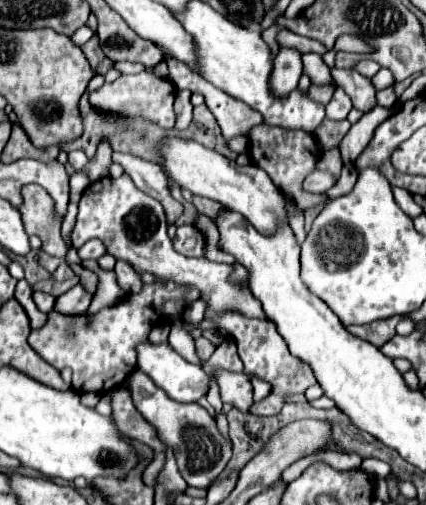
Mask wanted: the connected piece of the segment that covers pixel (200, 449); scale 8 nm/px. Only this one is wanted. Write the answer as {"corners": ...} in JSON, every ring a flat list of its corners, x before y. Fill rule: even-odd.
{"corners":[[137,369,137,373,131,373,131,395,135,409,155,427,157,437,161,443,171,445,175,449,175,459,181,477,191,487,207,489,217,475,225,469,229,459,233,457,233,445,231,439,225,439,217,427,217,421,213,415,207,413,197,403,177,403,167,397,163,389,159,389,143,371]]}

